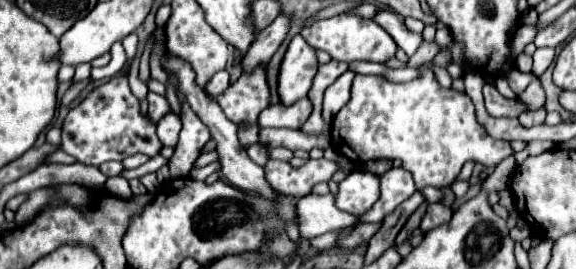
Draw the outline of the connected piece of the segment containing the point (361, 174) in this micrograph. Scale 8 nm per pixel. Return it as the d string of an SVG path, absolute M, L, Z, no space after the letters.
M353 171L339 183L339 195L335 199L341 211L351 215L367 213L379 199L379 177L369 171Z

